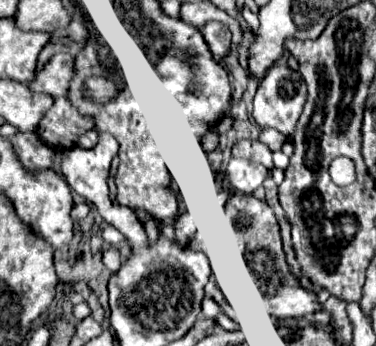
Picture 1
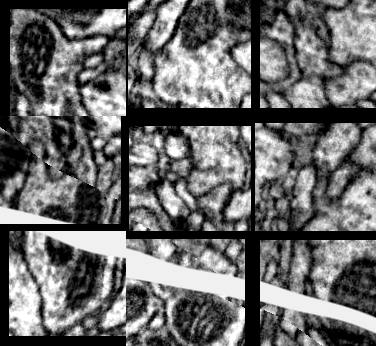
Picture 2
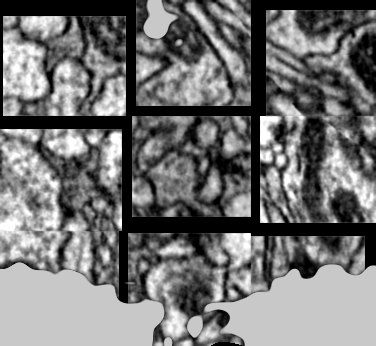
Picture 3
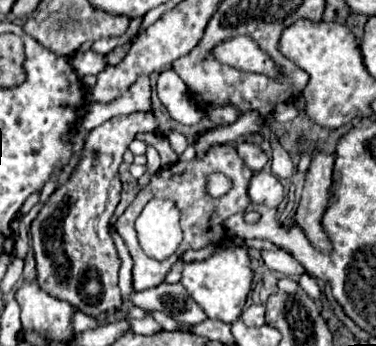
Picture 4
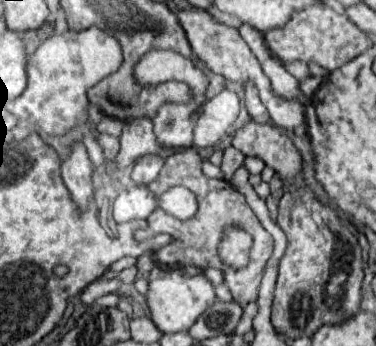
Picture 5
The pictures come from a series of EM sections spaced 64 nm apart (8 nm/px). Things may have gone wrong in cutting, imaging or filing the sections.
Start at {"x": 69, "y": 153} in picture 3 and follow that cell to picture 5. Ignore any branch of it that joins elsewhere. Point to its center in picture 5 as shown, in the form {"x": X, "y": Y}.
{"x": 59, "y": 72}

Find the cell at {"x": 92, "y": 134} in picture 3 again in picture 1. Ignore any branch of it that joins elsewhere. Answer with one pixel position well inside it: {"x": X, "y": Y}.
{"x": 88, "y": 140}

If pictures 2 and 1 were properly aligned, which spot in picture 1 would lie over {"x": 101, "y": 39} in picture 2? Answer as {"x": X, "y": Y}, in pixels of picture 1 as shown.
{"x": 287, "y": 41}

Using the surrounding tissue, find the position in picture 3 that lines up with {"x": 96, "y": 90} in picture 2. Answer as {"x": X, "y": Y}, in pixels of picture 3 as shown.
{"x": 313, "y": 111}

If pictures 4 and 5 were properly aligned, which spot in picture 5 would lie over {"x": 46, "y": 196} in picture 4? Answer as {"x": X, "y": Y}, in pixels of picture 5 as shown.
{"x": 348, "y": 214}

